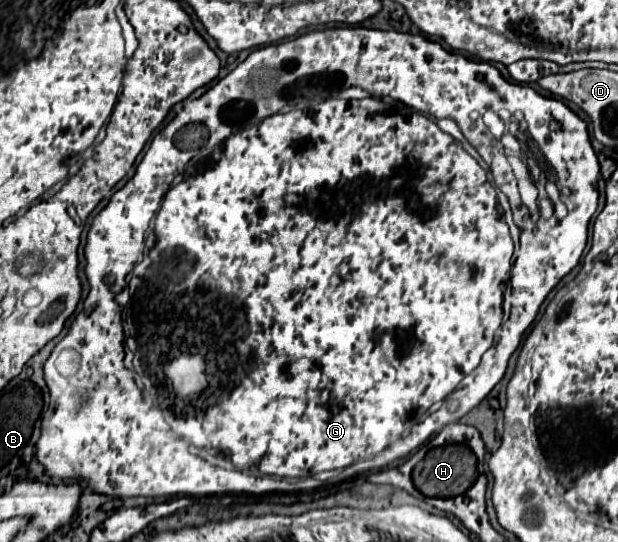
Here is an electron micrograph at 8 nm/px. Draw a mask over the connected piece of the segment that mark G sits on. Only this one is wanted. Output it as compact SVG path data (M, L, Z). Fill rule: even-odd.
M332 27L332 29L326 29L326 31L308 31L308 33L304 33L304 35L300 35L300 37L296 37L296 39L292 39L292 41L284 41L284 43L278 43L278 45L268 45L268 47L260 47L260 49L256 49L256 51L252 51L252 53L250 53L250 55L248 55L248 57L246 57L246 61L242 61L242 63L240 63L240 65L238 65L238 67L236 67L236 69L234 69L234 71L232 71L232 73L228 73L228 75L226 75L226 77L224 77L224 79L220 79L220 81L218 81L218 83L216 83L216 85L214 85L214 87L210 87L210 89L208 89L208 91L206 91L206 93L204 93L204 95L200 95L200 97L198 97L198 99L192 99L192 101L186 101L186 103L184 103L184 105L182 105L182 109L180 109L180 111L178 111L178 113L176 113L176 117L174 117L174 119L172 119L172 121L170 121L170 123L168 123L168 125L166 125L166 127L164 127L164 129L162 129L162 131L160 131L160 133L158 133L158 135L156 135L156 137L154 137L154 139L152 139L152 145L150 145L150 147L148 147L148 151L146 151L146 155L144 155L144 159L142 159L142 161L140 161L140 165L138 165L138 167L136 167L136 173L134 173L134 177L132 177L132 179L130 179L130 181L128 181L128 183L126 183L126 185L124 185L124 187L122 187L122 189L118 189L118 191L116 191L116 193L114 193L114 195L112 195L112 199L110 199L110 201L108 201L108 205L106 205L106 207L104 207L104 209L102 209L102 211L100 211L100 213L98 213L98 215L96 215L96 217L94 217L94 221L92 221L92 227L90 227L90 231L88 231L88 243L86 243L86 253L84 253L84 257L86 257L86 277L88 277L88 283L90 283L90 293L88 293L88 297L86 297L86 301L84 301L84 309L82 309L82 311L80 311L80 313L78 313L78 315L76 315L76 317L74 317L74 321L72 321L72 325L70 325L70 329L68 329L68 333L66 333L66 337L64 337L64 339L62 339L62 341L58 341L58 345L56 345L56 347L54 347L54 349L52 349L52 353L50 353L50 357L48 357L48 361L46 361L46 363L44 363L44 379L46 379L46 383L48 383L48 387L50 387L50 407L48 407L48 411L46 411L46 413L44 413L44 419L42 419L42 435L40 435L40 439L38 439L38 443L36 443L36 447L38 447L38 453L36 453L36 455L38 455L38 461L40 461L40 463L42 463L42 465L44 465L44 467L46 467L46 473L48 473L48 475L50 475L50 477L56 477L56 479L86 479L86 481L88 481L88 483L90 483L90 487L92 487L92 489L94 489L94 491L96 491L96 493L104 493L104 495L116 495L116 497L136 497L136 495L142 495L142 497L160 497L160 495L176 495L176 493L182 493L182 495L214 495L214 494L226 494L226 493L251 493L251 494L254 494L254 495L265 495L265 494L270 494L270 493L274 493L274 492L275 492L275 493L281 493L281 491L283 491L283 492L285 492L285 493L297 493L297 492L299 492L299 490L300 490L300 491L302 491L302 492L305 492L305 491L312 491L312 490L317 490L317 489L323 489L323 488L326 488L326 487L331 487L331 486L334 486L334 485L337 485L337 484L340 484L340 483L342 483L342 482L344 482L344 481L347 481L347 480L350 480L350 479L353 479L353 478L354 478L354 477L356 477L356 476L358 476L358 475L360 475L360 474L363 474L363 473L366 473L366 472L369 472L369 471L372 471L372 470L378 470L378 469L380 469L380 468L384 468L384 467L386 467L386 466L387 466L387 465L390 465L390 463L394 463L394 461L398 461L398 459L402 459L402 457L406 457L406 456L408 456L408 455L410 455L410 454L411 454L411 453L412 453L412 452L414 452L414 451L415 451L415 450L416 450L416 449L417 449L417 448L418 448L418 447L420 447L420 446L421 446L421 445L423 445L423 444L425 444L425 443L426 443L426 442L427 442L427 441L428 441L428 440L430 440L430 438L431 438L431 437L432 437L432 436L434 436L434 435L436 435L436 434L437 434L437 433L439 433L439 432L440 432L440 431L441 431L441 430L442 430L442 429L443 429L443 428L444 428L444 425L446 425L446 423L452 423L452 421L458 421L458 419L462 419L462 417L464 417L464 415L466 415L466 413L468 413L468 411L470 411L470 409L474 409L474 407L476 407L476 405L478 405L478 403L480 403L480 401L482 401L482 399L484 399L484 397L486 397L486 395L488 395L488 393L490 393L490 391L492 391L492 389L494 389L494 385L496 385L496 383L498 383L498 381L500 381L500 379L502 379L502 377L504 377L504 373L506 373L506 365L508 365L508 359L510 359L510 355L512 355L512 353L514 353L514 351L516 351L516 349L518 349L518 345L520 345L520 341L522 341L522 337L524 337L524 331L526 331L526 329L528 329L528 327L530 327L530 323L532 323L532 321L534 321L534 319L536 319L536 315L538 315L538 311L540 311L540 305L542 305L542 301L544 301L544 299L546 299L546 295L548 295L548 293L550 293L550 291L552 291L552 289L554 289L554 287L556 287L556 285L558 285L558 281L560 281L560 279L562 279L562 277L564 277L564 275L566 275L566 273L570 273L570 271L572 271L572 269L574 269L574 267L576 267L576 265L578 265L578 261L580 261L580 257L582 257L582 251L584 251L584 247L586 247L586 239L588 239L588 223L590 223L590 219L592 219L592 215L594 215L594 211L596 211L596 207L598 207L598 197L599 197L599 193L598 193L598 180L599 180L599 179L600 179L600 165L599 165L599 162L598 162L598 157L596 157L596 153L594 153L594 149L592 149L592 145L590 145L590 137L588 137L588 131L586 131L586 123L584 123L584 121L582 121L582 119L580 119L580 117L578 117L578 115L576 115L576 113L574 113L574 111L572 111L572 109L570 109L570 107L566 107L566 105L564 105L564 103L562 103L562 101L558 101L558 99L554 99L554 97L544 97L544 95L540 95L540 93L536 93L536 91L534 91L534 89L532 89L532 87L528 87L528 85L518 85L518 83L508 83L508 81L506 81L506 79L504 79L504 77L502 77L502 75L500 75L500 71L498 71L498 69L496 69L496 67L494 67L494 65L490 65L490 63L484 63L484 61L480 61L480 63L476 63L476 61L470 61L470 59L466 59L466 57L464 57L464 55L458 55L458 53L450 53L450 51L446 51L446 49L444 49L444 47L440 47L440 43L434 43L434 41L428 41L428 39L426 39L426 37L422 37L422 35L410 35L410 33L400 33L400 31L380 31L380 29L366 29L366 27ZM354 85L358 85L358 87L362 87L362 89L364 89L364 91L368 91L368 93L370 93L370 95L374 95L374 97L368 97L368 99L350 99L350 101L344 101L344 99L340 99L340 97L332 97L332 95L334 95L334 93L338 93L338 91L340 91L340 89L348 89L348 87L354 87ZM384 95L386 95L386 97L391 97L391 98L392 98L392 99L398 99L398 101L402 101L402 103L406 103L406 105L410 105L410 107L414 107L414 109L418 109L418 111L422 111L422 113L418 113L418 111L414 111L414 109L410 109L410 111L400 111L400 109L396 109L396 107L388 107L388 105L386 105L386 103L384 103L384 101L382 101L382 97L384 97ZM302 101L312 101L312 103L316 103L316 105L312 105L312 107L306 107L306 109L302 109ZM503 109L505 109L505 110L508 110L508 111L510 111L510 109L520 109L520 111L522 111L522 113L524 113L524 119L526 119L526 121L528 121L528 131L530 131L530 133L532 133L532 139L534 139L534 141L536 141L536 143L540 143L540 149L542 149L542 153L543 153L543 155L544 155L544 157L545 157L545 160L546 160L546 161L548 161L548 164L550 164L550 165L552 165L552 167L554 167L554 169L556 169L556 173L558 173L558 179L560 179L560 183L562 183L562 185L564 185L564 187L568 187L568 189L570 189L570 193L568 193L568 195L566 195L566 197L562 197L562 201L564 201L564 205L566 205L566 207L568 207L568 215L566 215L566 217L564 217L564 219L560 219L560 221L558 221L558 219L548 219L548 220L546 220L546 221L544 221L544 220L542 220L542 221L541 221L541 222L540 222L540 223L539 223L539 225L538 225L538 228L541 228L541 229L542 229L542 230L541 230L541 231L538 231L538 235L534 235L534 233L532 233L532 221L530 221L530 215L528 215L528 207L526 207L526 205L524 205L524 203L522 203L522 201L520 201L520 194L519 194L519 191L518 191L518 186L517 186L517 181L516 181L516 179L514 179L514 173L512 173L512 167L510 167L510 163L508 163L508 159L506 159L506 155L504 155L504 153L502 153L502 151L500 151L500 149L498 149L498 145L494 145L494 141L492 141L492 139L490 139L490 135L488 135L488 129L486 129L486 125L484 125L484 123L482 123L482 115L484 115L484 113L486 113L486 111L492 111L492 112L494 112L494 113L497 113L497 114L498 114L498 113L499 113L499 111L501 111L501 110L503 110ZM432 117L434 117L434 119L442 119L442 117L450 117L450 119L454 119L454 121L456 121L456 123L458 123L458 127L460 127L460 129L462 129L462 133L464 133L464 137L466 137L466 139L470 139L470 143L472 143L472 145L474 145L474 147L476 147L476 149L478 149L478 153L480 153L480 157L482 157L482 159L484 159L484 161L486 161L486 163L488 163L488 167L490 167L490 171L492 171L492 177L494 177L494 181L496 181L496 185L498 185L498 187L500 187L500 191L502 191L502 193L506 193L506 197L508 197L508 199L510 199L510 205L512 205L512 213L514 213L514 221L516 221L516 225L518 225L518 227L520 227L520 229L522 229L522 233L520 233L520 251L518 251L518 257L516 257L516 261L514 261L514 265L512 265L512 281L510 281L510 295L509 295L509 296L508 296L508 297L510 297L510 298L508 298L508 300L507 300L507 302L508 302L508 303L509 303L509 306L510 306L510 302L511 302L511 309L510 309L510 316L509 316L509 317L508 317L508 321L506 321L506 323L502 323L502 317L503 317L503 311L502 311L502 297L504 297L504 289L506 289L506 281L508 281L508 273L510 273L510 263L512 263L512 253L514 253L514 243L512 243L512 237L510 237L510 231L508 231L508 225L506 225L506 221L504 221L504 215L502 215L502 209L500 209L500 207L498 207L498 199L496 199L496 189L494 189L494 187L492 187L492 185L490 185L490 183L488 183L488 175L486 175L486 171L484 171L484 169L482 169L482 167L480 167L480 165L478 165L478 161L476 161L476 159L474 159L474 157L470 157L470 155L468 155L468 153L466 153L466 151L464 151L464 149L462 149L462 143L460 143L460 141L456 141L456 139L454 139L454 137L450 137L450 135L448 135L448 133L444 133L444 131L440 131L440 127L438 127L438 125L436 125L436 121L434 121L434 119L432 119ZM188 135L202 135L202 147L204 147L204 145L210 145L210 147L214 147L214 145L216 145L216 147L214 147L214 149L212 149L212 153L208 153L208 155L206 155L206 157L194 157L194 161L188 161L188 159L190 159L190 157L188 157L188 153L184 153L184 151L180 151L180 149L178 149L178 147L194 147L194 145L192 145L192 139L188 139ZM178 173L180 173L180 175L182 175L182 181L180 181L180 183L176 183L176 185L174 185L174 187L172 187L172 191L168 191L168 189L170 189L170 183L172 183L172 179L174 179L174 177L176 177L176 175L178 175ZM154 215L156 215L156 219L154 219L154 235L156 235L156 241L154 241L154 247L152 247L152 249L150 249L150 251L148 251L148 259L150 259L150 261L146 261L146 267L138 267L138 269L140 269L140 271L138 271L138 273L136 273L136 275L134 275L134 279L132 279L132 283L130 283L130 301L128 301L128 303L126 303L126 305L124 305L124 307L122 307L122 315L120 315L120 305L118 305L118 303L116 303L116 299L114 299L114 297L116 297L116 295L118 295L118 293L120 293L120 291L122 291L122 289L124 289L124 288L125 288L125 287L126 287L126 286L127 286L127 282L126 282L126 275L128 275L128 273L130 273L130 271L132 271L132 267L134 267L134 263L136 263L136 261L140 261L140 259L142 259L142 255L144 255L144 235L146 235L146 232L147 232L147 231L148 231L148 229L149 229L149 227L150 227L150 225L151 225L151 223L152 223L152 222L151 222L151 221L152 221L152 217L154 217ZM122 343L126 343L126 347L128 347L128 349L136 349L136 351L134 351L134 363L132 363L132 369L128 369L128 367L126 367L126 363L124 363L124 349L122 349L122 347L124 347L124 345L122 345ZM158 349L160 349L160 351L172 351L172 359L174 359L174 361L176 361L176 363L174 363L174 365L176 365L176 369L174 369L174 367L172 367L172 365L170 365L170 363L168 363L168 355L160 355L160 353L158 353ZM69 368L72 368L72 369L74 369L74 375L71 375L71 373L70 373L70 375L69 375L69 370L68 370L68 369L69 369ZM132 373L134 373L134 375L136 375L136 373L138 373L138 375L140 375L140 379L142 379L142 383L144 383L144 389L142 389L142 391L144 391L144 393L148 393L148 399L150 399L150 401L154 401L154 403L158 403L158 405L162 405L162 409L161 409L161 408L159 408L159 407L158 407L158 406L155 406L155 404L153 404L153 405L152 405L152 406L151 406L151 407L150 407L150 406L149 406L149 401L144 401L144 395L142 395L142 391L140 391L140 389L138 389L138 385L136 385L136 381L134 381L134 377L132 377ZM165 417L170 417L170 419L172 419L172 427L174 427L174 431L176 431L176 433L178 433L178 435L176 435L176 433L174 433L174 431L172 431L172 427L170 427L170 425L168 425L168 422L167 422L167 421L166 421L166 419L165 419Z

